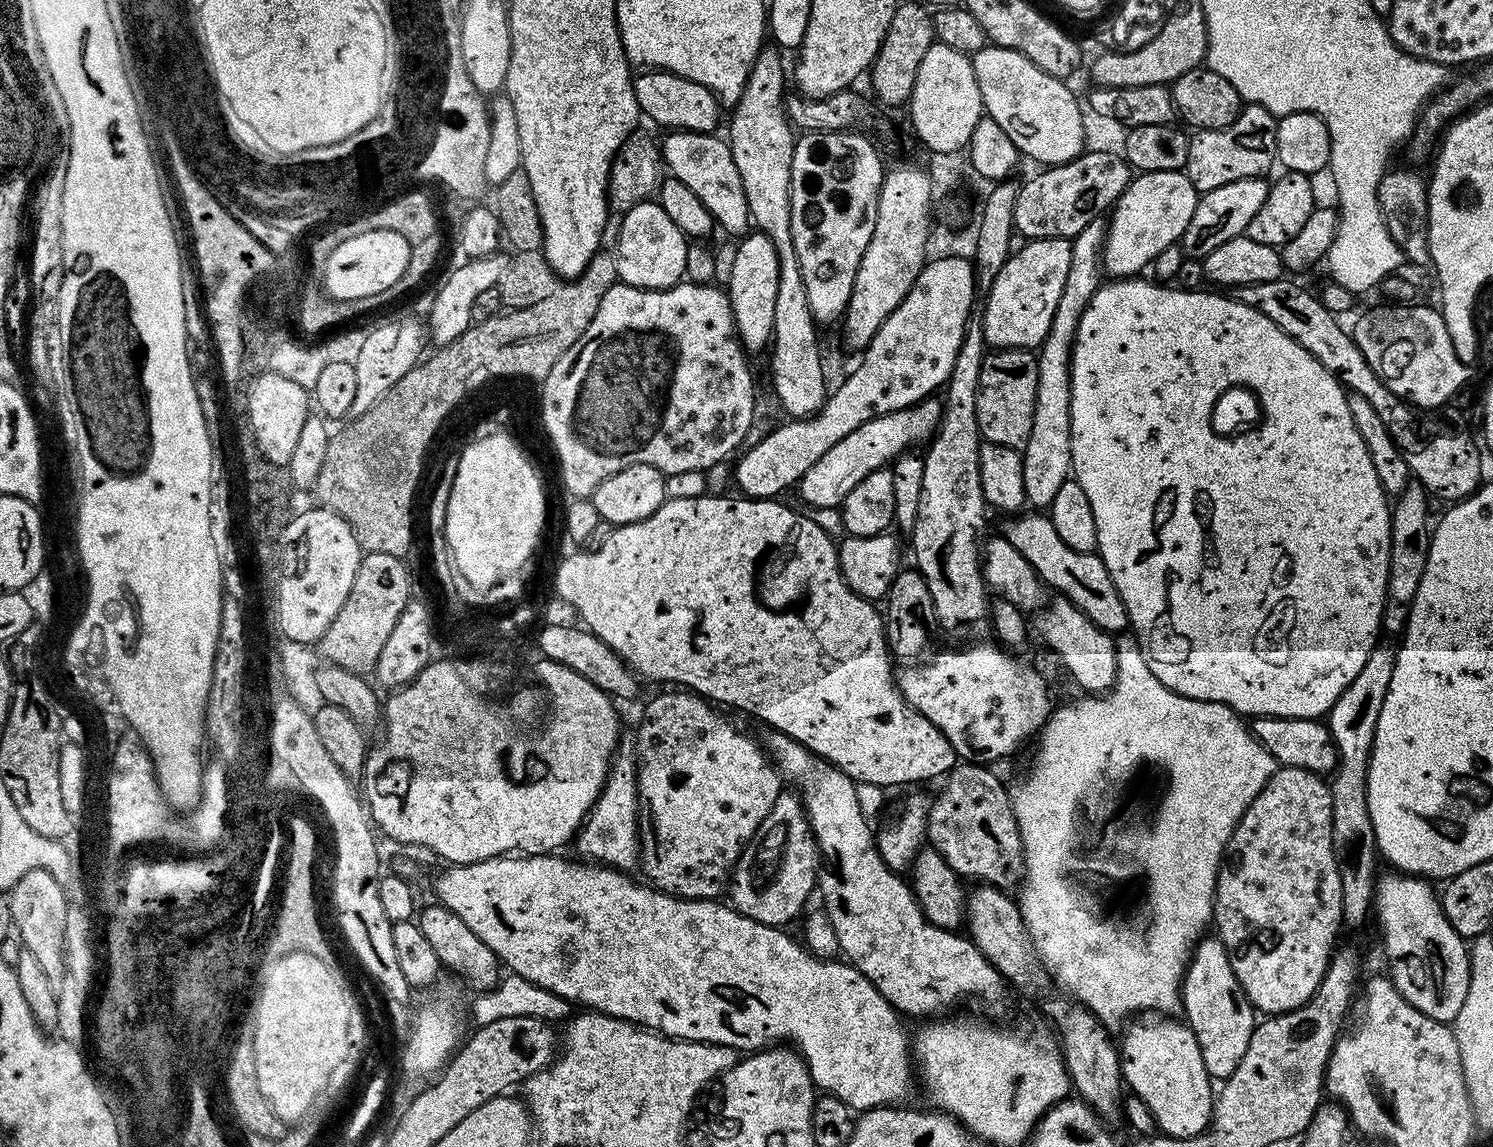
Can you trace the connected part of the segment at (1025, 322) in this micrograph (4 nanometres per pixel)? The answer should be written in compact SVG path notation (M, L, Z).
M1028 240L1024 249L1009 256L1006 266L998 270L998 278L983 297L984 342L989 349L1039 349L1050 334L1062 286L1066 286L1066 273L1070 271L1071 240Z

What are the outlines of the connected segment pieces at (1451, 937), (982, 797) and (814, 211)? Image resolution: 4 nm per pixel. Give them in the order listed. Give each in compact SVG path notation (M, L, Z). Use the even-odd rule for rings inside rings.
M1396 870L1389 873L1377 879L1374 916L1380 919L1392 985L1410 1006L1448 1024L1455 1021L1462 1002L1466 1002L1466 990L1470 986L1469 945L1448 921L1441 897L1427 879Z
M957 763L943 781L944 789L936 801L931 801L926 840L960 878L969 876L976 880L972 882L1012 890L1024 875L1024 847L1009 789L992 771L983 764Z
M860 130L804 132L797 139L792 159L790 226L798 266L802 270L802 282L806 282L806 302L810 302L810 314L817 325L832 324L835 320L837 323L848 309L850 290L854 290L854 274L858 274L858 262L862 262L862 254L866 254L866 246L870 246L870 238L874 234L878 194L885 171L886 164L880 161L879 150Z

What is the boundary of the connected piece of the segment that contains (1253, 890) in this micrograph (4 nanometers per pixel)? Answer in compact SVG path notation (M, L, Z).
M1277 767L1276 775L1269 780L1267 786L1257 794L1251 807L1244 812L1244 817L1232 831L1230 851L1226 863L1221 867L1216 882L1216 903L1214 905L1214 928L1217 928L1218 939L1224 944L1226 954L1230 958L1230 966L1234 966L1234 974L1248 995L1253 1009L1260 1014L1289 1012L1301 1008L1307 1000L1311 1000L1320 989L1328 964L1341 939L1340 928L1344 924L1344 906L1342 904L1342 878L1338 874L1338 862L1334 854L1332 841L1332 789L1329 781L1321 773L1302 770L1301 768Z

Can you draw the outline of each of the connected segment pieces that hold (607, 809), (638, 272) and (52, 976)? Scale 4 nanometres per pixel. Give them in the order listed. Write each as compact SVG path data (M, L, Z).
M617 751L608 780L588 817L574 837L575 855L584 862L595 862L621 870L635 869L640 863L640 795L636 785L636 758L631 751Z
M659 202L636 204L623 213L620 221L620 237L614 249L617 277L635 288L672 288L685 279L688 246L683 230L671 221Z
M32 870L10 890L11 916L18 938L46 974L51 985L56 988L65 980L67 963L65 961L65 926L67 908L70 902L67 892L49 871Z

